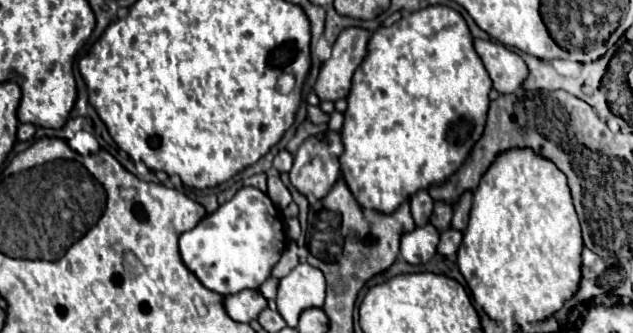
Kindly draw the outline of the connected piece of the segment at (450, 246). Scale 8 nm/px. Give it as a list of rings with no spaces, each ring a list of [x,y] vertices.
[[[447,229],[445,233],[441,233],[441,241],[439,241],[437,251],[439,251],[441,255],[445,255],[445,257],[455,255],[455,253],[457,253],[457,249],[459,249],[459,245],[461,245],[461,237],[463,237],[463,233],[461,233],[461,231]]]

